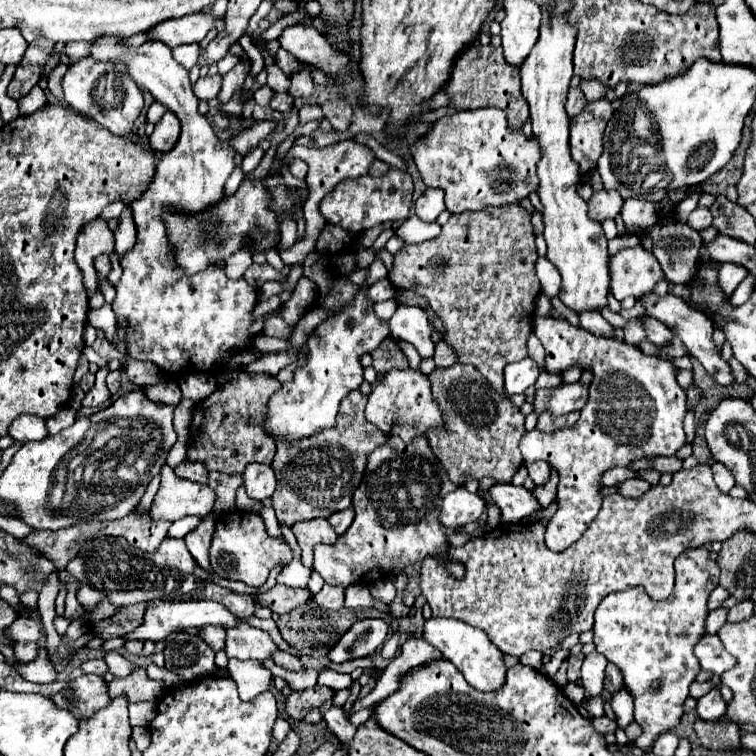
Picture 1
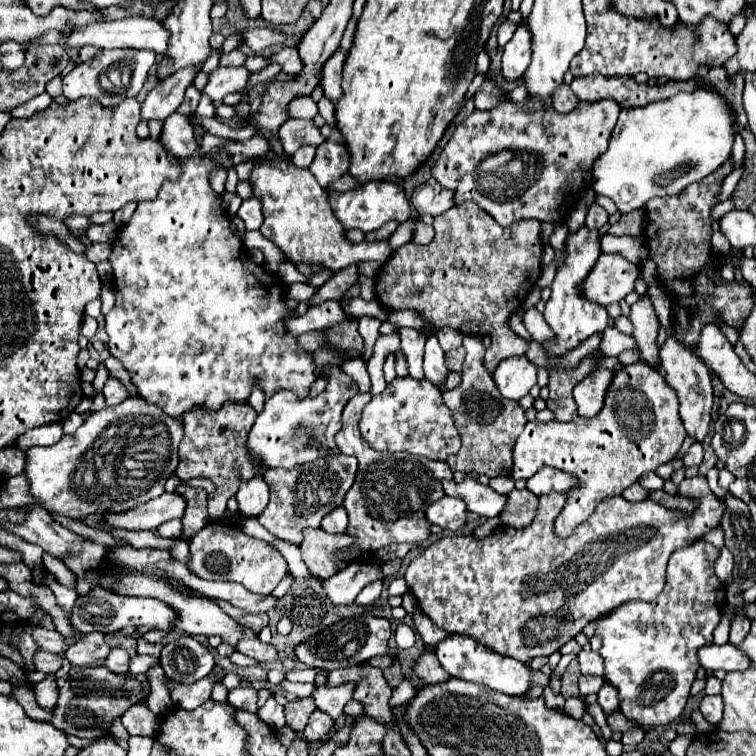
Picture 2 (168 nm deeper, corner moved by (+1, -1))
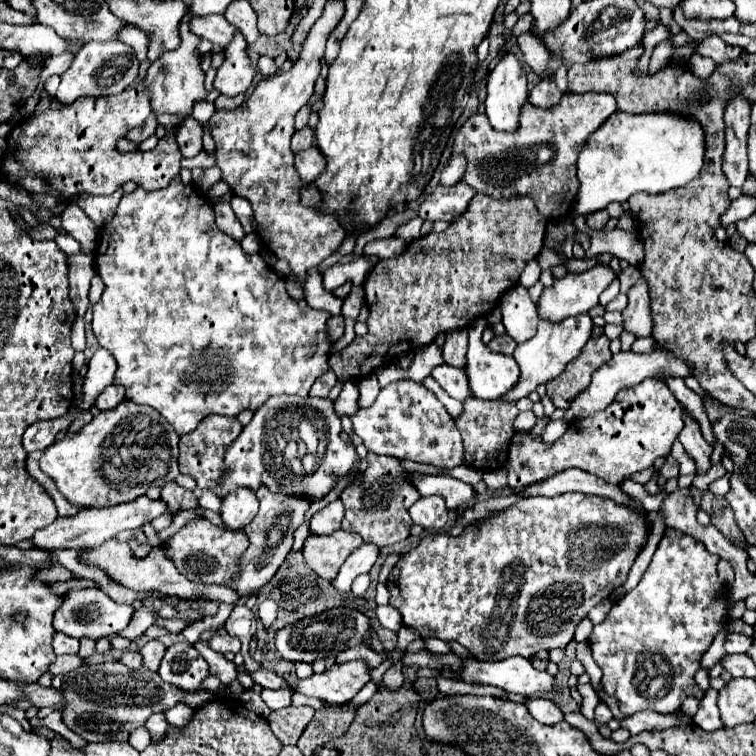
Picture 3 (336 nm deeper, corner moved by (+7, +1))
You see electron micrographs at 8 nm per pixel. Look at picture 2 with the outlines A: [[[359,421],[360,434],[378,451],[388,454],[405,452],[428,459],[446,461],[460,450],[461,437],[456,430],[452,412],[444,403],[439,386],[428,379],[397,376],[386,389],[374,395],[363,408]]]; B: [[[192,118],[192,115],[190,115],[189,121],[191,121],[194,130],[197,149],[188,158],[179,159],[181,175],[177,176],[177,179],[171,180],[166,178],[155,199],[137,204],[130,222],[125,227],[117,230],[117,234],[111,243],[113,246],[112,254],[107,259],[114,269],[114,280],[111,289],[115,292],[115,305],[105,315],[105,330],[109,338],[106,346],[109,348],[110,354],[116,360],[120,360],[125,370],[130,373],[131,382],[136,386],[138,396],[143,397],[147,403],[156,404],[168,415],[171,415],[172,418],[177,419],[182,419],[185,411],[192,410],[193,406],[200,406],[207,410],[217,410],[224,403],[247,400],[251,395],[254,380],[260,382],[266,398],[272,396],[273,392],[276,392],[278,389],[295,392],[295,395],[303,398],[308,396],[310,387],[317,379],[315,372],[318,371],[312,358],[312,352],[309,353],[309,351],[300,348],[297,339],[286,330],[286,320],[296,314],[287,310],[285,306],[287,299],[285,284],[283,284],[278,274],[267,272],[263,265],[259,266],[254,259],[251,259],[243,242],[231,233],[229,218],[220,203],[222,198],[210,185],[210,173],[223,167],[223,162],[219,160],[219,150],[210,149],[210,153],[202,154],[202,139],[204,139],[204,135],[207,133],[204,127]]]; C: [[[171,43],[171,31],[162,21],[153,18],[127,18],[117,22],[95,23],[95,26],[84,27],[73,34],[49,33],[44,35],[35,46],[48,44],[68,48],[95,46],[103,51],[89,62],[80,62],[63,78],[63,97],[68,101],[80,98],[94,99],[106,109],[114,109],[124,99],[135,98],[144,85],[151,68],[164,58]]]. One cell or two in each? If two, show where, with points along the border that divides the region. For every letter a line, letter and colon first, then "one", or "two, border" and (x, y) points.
A: one
B: one
C: two, border (103, 50), (126, 47), (147, 49), (152, 50), (159, 57)

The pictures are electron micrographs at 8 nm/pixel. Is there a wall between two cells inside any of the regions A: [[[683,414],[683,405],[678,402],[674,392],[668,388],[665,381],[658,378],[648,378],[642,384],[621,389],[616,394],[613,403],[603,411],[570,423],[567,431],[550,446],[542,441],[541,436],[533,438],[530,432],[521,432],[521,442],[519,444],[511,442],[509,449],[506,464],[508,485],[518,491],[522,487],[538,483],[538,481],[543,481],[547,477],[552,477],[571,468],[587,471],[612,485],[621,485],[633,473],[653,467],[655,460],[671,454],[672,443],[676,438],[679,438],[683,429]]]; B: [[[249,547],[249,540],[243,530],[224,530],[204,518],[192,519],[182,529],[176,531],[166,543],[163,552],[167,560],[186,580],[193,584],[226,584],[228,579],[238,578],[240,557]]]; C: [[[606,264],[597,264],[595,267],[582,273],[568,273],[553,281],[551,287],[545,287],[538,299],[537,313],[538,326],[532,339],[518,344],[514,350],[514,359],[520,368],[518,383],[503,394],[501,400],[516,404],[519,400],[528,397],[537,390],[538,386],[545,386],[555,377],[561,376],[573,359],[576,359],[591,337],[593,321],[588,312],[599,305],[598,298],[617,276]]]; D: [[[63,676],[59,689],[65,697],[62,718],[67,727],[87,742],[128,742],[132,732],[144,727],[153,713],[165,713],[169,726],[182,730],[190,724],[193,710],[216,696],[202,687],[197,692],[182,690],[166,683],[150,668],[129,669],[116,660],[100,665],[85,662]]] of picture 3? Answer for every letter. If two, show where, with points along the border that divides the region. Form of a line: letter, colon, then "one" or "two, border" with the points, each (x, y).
A: one
B: one
C: two, border (587, 314), (580, 313), (567, 316), (556, 323), (543, 319), (539, 320)
D: two, border (192, 710), (185, 703), (178, 703), (165, 713)

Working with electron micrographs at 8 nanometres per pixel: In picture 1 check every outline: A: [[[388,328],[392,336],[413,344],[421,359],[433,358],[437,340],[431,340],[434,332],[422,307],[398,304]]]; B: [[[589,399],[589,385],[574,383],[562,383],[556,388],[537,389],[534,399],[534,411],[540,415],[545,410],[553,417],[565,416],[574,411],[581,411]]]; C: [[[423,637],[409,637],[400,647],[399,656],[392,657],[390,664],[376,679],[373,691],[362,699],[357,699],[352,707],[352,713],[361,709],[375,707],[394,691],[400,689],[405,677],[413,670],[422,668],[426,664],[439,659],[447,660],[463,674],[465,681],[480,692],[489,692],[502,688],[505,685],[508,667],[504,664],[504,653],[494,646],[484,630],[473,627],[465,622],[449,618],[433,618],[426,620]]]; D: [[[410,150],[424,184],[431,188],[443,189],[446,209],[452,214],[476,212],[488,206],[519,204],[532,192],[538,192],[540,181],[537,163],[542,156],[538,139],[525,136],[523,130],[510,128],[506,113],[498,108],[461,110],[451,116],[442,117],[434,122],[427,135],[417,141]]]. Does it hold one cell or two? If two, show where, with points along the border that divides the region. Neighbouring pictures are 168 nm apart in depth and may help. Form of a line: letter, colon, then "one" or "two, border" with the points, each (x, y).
A: one
B: one
C: two, border (421, 637), (431, 644), (440, 653), (442, 658)
D: one

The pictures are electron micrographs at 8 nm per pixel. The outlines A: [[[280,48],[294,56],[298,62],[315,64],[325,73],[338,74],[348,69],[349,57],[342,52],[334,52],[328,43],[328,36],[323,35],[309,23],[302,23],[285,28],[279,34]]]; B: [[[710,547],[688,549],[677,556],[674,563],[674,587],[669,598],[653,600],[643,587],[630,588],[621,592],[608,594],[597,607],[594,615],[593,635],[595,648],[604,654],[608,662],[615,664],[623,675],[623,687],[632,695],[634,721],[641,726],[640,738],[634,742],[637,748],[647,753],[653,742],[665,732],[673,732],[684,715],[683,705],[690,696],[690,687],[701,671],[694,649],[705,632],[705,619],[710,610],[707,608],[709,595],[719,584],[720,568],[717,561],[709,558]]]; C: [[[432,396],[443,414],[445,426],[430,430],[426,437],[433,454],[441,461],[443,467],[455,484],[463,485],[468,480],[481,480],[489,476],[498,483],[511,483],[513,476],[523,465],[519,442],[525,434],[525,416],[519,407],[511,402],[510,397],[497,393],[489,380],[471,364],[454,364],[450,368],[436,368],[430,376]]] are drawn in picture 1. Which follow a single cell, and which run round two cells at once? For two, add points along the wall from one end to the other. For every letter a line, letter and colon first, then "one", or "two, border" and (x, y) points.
A: one
B: one
C: one

